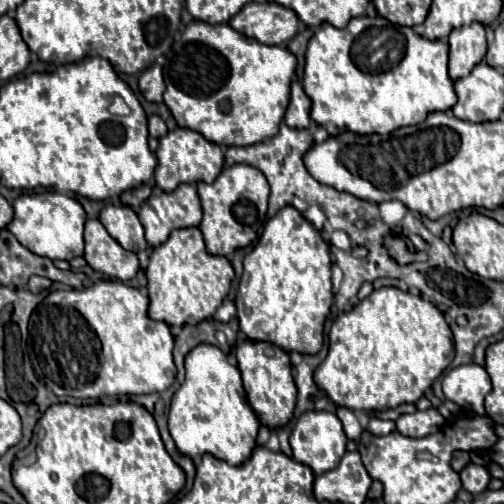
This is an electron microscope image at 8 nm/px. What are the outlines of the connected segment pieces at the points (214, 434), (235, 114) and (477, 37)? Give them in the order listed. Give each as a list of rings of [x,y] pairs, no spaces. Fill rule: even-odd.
[[[200,344],[192,348],[186,358],[186,380],[176,390],[168,414],[168,428],[176,448],[194,460],[202,454],[212,454],[238,466],[248,460],[256,448],[258,426],[260,420],[248,404],[240,370],[230,364],[218,346]]]
[[[192,20],[180,38],[172,44],[164,64],[164,102],[176,118],[178,126],[200,132],[220,146],[250,146],[276,134],[290,98],[290,80],[296,70],[292,52],[280,46],[266,46],[234,30],[230,24],[206,24]]]
[[[474,22],[464,28],[456,28],[450,34],[450,62],[448,74],[452,80],[464,78],[486,54],[486,26]]]

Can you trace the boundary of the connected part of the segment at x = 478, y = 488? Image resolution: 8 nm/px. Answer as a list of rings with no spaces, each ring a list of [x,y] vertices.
[[[470,462],[460,472],[460,480],[462,480],[462,486],[476,496],[476,494],[482,494],[488,488],[488,482],[492,480],[492,476],[490,476],[486,466],[478,466],[478,464]]]

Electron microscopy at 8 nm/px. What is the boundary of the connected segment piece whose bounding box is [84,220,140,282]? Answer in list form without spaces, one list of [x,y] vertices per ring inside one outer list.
[[[88,220],[88,226],[84,230],[84,242],[86,242],[84,258],[96,272],[122,282],[128,282],[138,274],[140,270],[138,256],[134,252],[124,250],[106,232],[100,220]]]

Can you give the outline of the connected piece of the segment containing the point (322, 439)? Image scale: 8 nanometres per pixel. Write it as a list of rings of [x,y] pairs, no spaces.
[[[318,410],[304,412],[298,418],[298,422],[296,422],[296,426],[294,426],[292,434],[290,434],[290,446],[292,446],[294,458],[298,462],[310,466],[316,476],[338,466],[340,458],[346,452],[346,442],[348,442],[348,438],[346,438],[346,432],[342,428],[340,418],[336,414],[324,412],[324,410],[322,412],[318,412]]]

